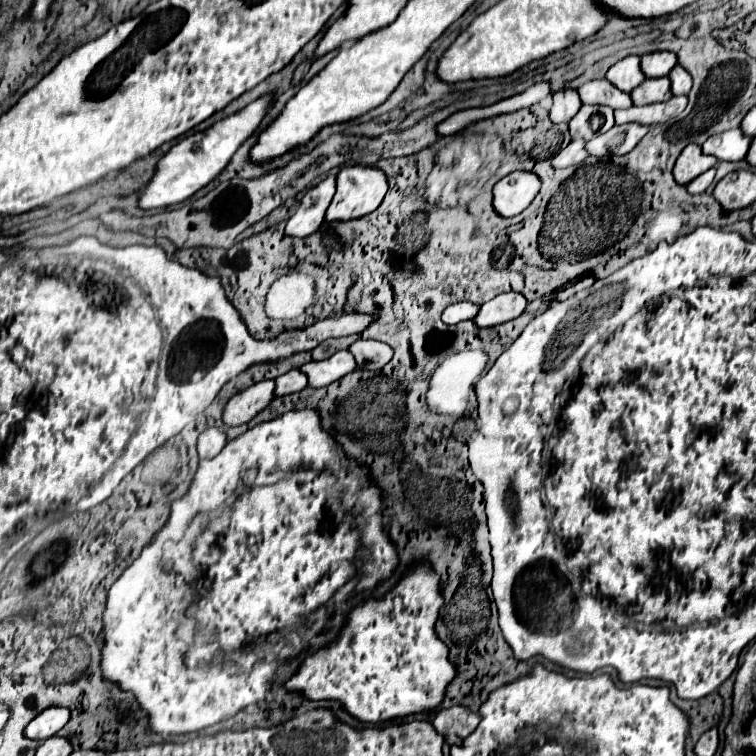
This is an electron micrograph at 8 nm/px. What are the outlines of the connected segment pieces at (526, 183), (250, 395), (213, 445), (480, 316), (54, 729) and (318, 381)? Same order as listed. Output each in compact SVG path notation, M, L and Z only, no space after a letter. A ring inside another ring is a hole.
M511 172L493 188L493 208L501 216L521 214L539 194L541 180L533 172Z
M263 380L231 396L223 410L223 424L239 426L249 422L257 412L261 412L273 400L273 388L275 388L273 380Z
M207 428L203 434L199 434L199 440L197 440L199 458L213 458L213 456L217 456L223 450L225 442L227 442L227 438L225 438L223 430Z
M517 292L499 294L493 300L485 302L479 308L477 316L471 318L471 322L477 324L479 328L487 328L487 326L497 326L497 324L509 322L509 320L513 320L513 318L523 314L525 304L527 304L527 300L525 300L523 294L517 294Z
M51 706L37 714L25 728L25 736L31 740L47 740L55 736L69 720L69 710L61 706Z
M341 350L341 352L335 352L327 360L303 364L301 372L307 374L311 388L321 388L321 386L329 386L331 382L339 380L341 376L353 372L355 368L357 368L357 364L355 364L353 354L349 350Z

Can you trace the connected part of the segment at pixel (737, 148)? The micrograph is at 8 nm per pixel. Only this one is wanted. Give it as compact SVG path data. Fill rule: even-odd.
M733 128L733 130L713 134L711 138L707 138L703 144L703 154L711 154L717 160L737 162L745 158L749 144L751 144L749 136L745 136L739 128Z

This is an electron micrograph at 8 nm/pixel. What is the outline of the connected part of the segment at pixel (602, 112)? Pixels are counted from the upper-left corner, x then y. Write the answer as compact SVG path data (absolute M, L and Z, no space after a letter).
M581 106L577 116L569 122L571 140L585 138L591 140L599 134L605 134L613 126L613 110L609 106Z

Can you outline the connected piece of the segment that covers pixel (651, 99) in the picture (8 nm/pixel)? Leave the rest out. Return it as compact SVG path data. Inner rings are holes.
M667 76L655 78L655 80L645 80L641 86L637 86L631 92L633 104L635 106L645 106L645 104L655 104L655 102L667 102L671 98L671 82Z

